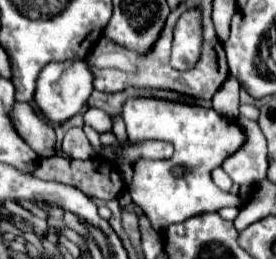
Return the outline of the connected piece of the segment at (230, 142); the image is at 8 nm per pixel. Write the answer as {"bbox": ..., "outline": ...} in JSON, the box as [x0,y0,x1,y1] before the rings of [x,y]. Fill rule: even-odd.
{"bbox":[122,97,246,231],"outline":[[[160,97],[128,99],[124,103],[122,119],[132,141],[162,139],[174,145],[174,155],[170,159],[138,161],[138,165],[134,165],[134,177],[130,183],[132,201],[142,207],[156,231],[162,231],[166,225],[184,221],[186,217],[194,217],[198,213],[212,213],[222,207],[238,207],[238,196],[220,191],[212,181],[212,171],[246,143],[246,133],[236,119],[228,121],[228,117],[216,113],[214,109]],[[174,165],[186,165],[188,173],[182,179],[174,179],[170,173]]]}

